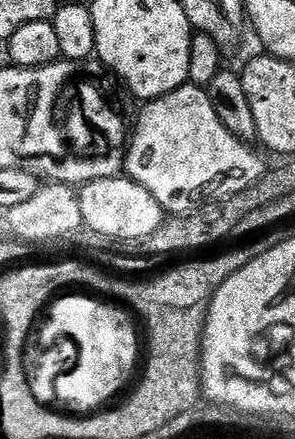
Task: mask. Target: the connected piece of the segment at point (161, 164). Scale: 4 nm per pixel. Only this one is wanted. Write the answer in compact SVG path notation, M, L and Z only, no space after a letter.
M187 84L168 92L163 98L147 101L143 106L146 107L139 112L138 123L132 126L132 133L128 138L124 174L152 192L167 215L188 214L215 196L239 194L257 187L258 181L267 173L268 166L262 163L261 156L252 148L254 146L235 137L220 122L203 87Z

